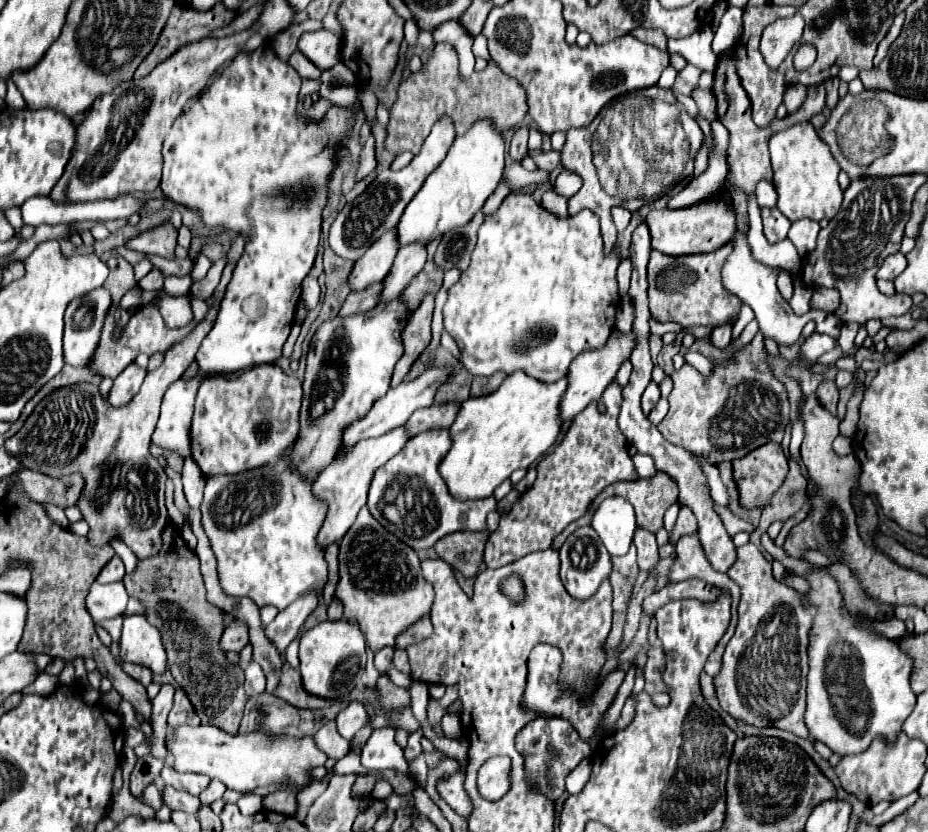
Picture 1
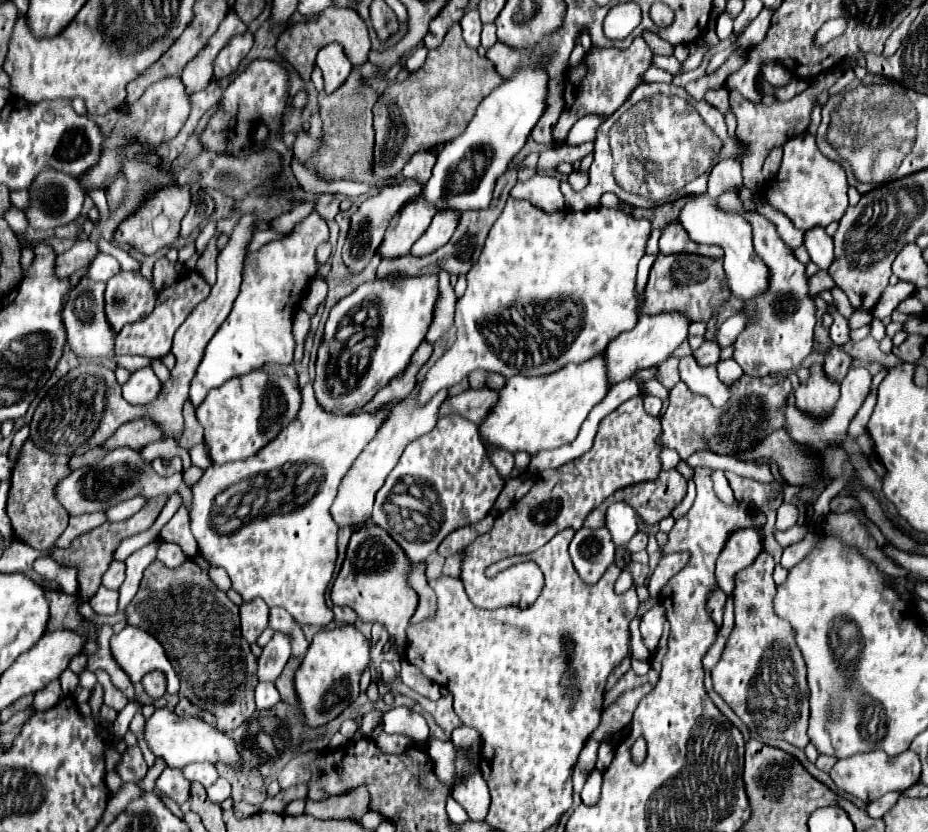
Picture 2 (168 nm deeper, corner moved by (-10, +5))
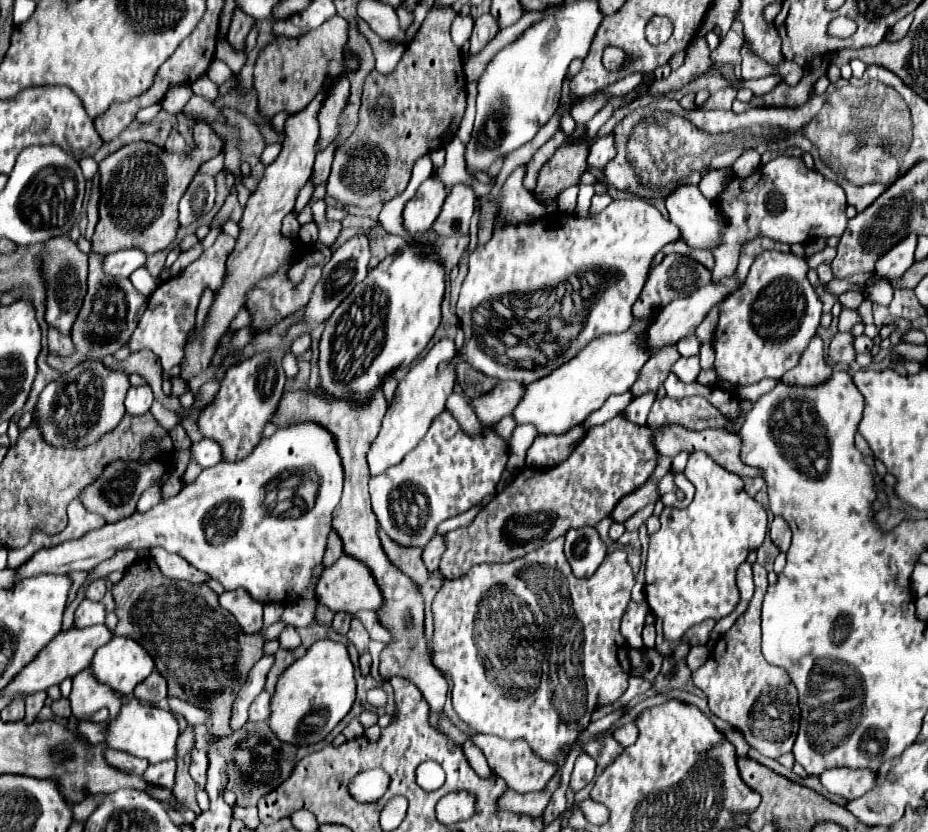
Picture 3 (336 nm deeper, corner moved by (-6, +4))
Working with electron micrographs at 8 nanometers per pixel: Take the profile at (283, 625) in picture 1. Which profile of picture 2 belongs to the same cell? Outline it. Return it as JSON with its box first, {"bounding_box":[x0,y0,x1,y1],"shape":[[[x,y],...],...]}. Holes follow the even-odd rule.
{"bounding_box":[259,631,291,681],"shape":[[[275,631],[259,657],[259,681],[275,681],[291,657],[291,635]]]}

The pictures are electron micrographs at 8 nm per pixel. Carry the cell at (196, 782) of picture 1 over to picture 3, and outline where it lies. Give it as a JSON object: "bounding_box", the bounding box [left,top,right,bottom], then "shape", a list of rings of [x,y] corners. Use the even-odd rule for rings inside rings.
{"bounding_box":[189,748,209,788],"shape":[[[193,748],[193,750],[191,750],[191,766],[189,766],[189,776],[191,776],[191,778],[197,782],[197,786],[201,786],[201,788],[203,788],[203,784],[205,784],[207,764],[209,764],[207,754],[205,754],[203,750]]]}

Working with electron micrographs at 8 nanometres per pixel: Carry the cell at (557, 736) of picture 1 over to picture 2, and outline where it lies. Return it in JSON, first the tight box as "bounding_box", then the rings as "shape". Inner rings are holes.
{"bounding_box":[573,739,599,793],"shape":[[[587,739],[581,753],[579,753],[579,759],[577,759],[577,765],[575,765],[575,773],[573,773],[573,789],[575,793],[579,793],[583,789],[583,783],[585,783],[585,777],[591,773],[591,769],[595,767],[595,761],[597,761],[597,749],[599,749],[599,741],[595,739]]]}

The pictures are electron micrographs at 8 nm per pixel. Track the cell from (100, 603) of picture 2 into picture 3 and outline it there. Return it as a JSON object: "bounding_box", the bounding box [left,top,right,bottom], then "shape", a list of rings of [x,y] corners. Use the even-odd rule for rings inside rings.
{"bounding_box":[73,600,105,628],"shape":[[[89,600],[79,602],[75,610],[75,618],[73,618],[75,628],[87,628],[93,624],[103,624],[103,622],[105,622],[105,608],[101,602],[89,602]]]}

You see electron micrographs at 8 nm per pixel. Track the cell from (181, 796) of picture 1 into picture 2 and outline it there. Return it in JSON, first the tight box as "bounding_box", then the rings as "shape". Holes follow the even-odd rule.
{"bounding_box":[157,767,191,805],"shape":[[[167,767],[157,779],[157,789],[179,805],[191,799],[191,783],[181,775],[181,771],[171,769],[171,767]]]}

